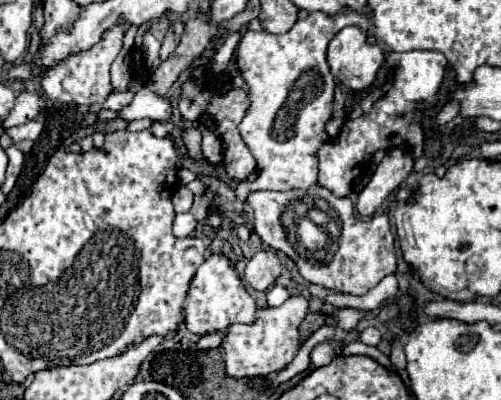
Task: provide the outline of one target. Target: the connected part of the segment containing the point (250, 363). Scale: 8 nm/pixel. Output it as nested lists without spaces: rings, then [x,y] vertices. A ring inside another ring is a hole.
[[[289,297],[281,307],[257,309],[255,325],[231,325],[225,335],[225,369],[229,377],[265,377],[281,371],[299,351],[299,323],[307,315],[307,299]]]

